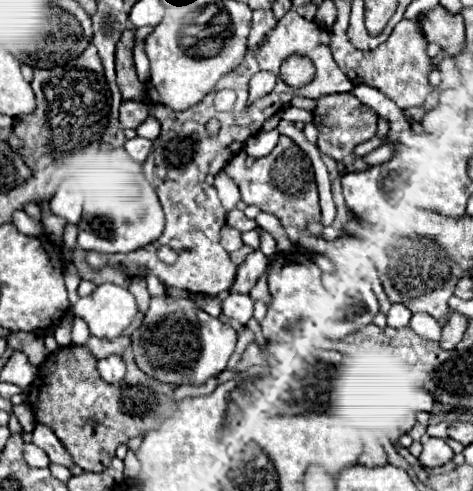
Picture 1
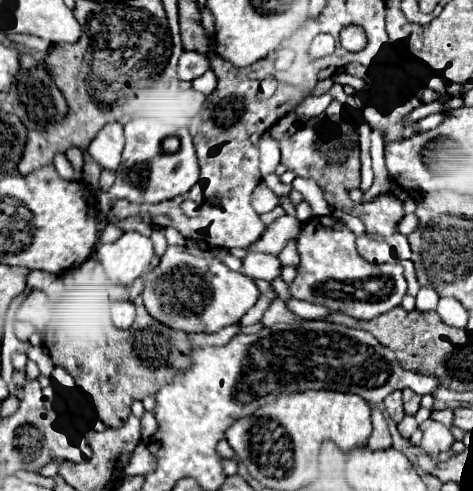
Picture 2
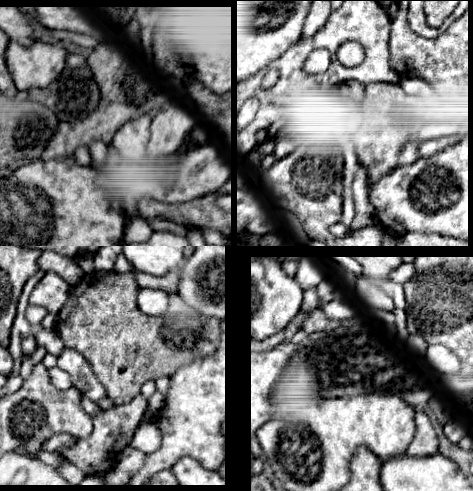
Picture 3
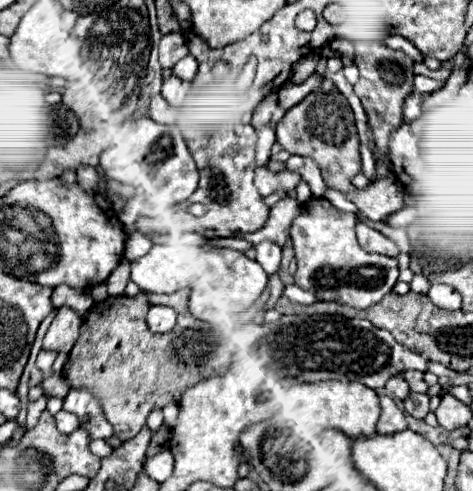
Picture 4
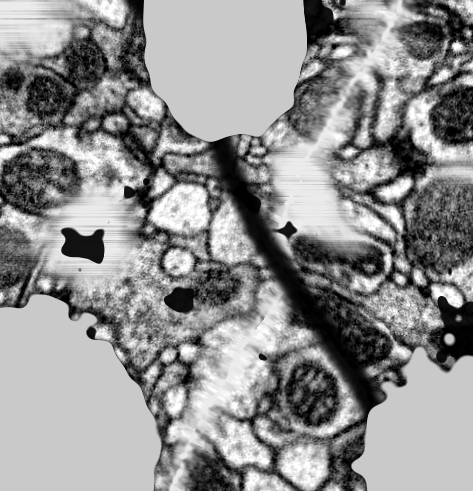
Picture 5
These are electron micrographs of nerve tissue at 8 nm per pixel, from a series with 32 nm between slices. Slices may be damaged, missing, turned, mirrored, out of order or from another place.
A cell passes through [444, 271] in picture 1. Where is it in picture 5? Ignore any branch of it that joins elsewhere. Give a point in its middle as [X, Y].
[464, 227]

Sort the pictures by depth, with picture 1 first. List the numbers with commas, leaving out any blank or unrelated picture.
1, 2, 3, 4, 5

